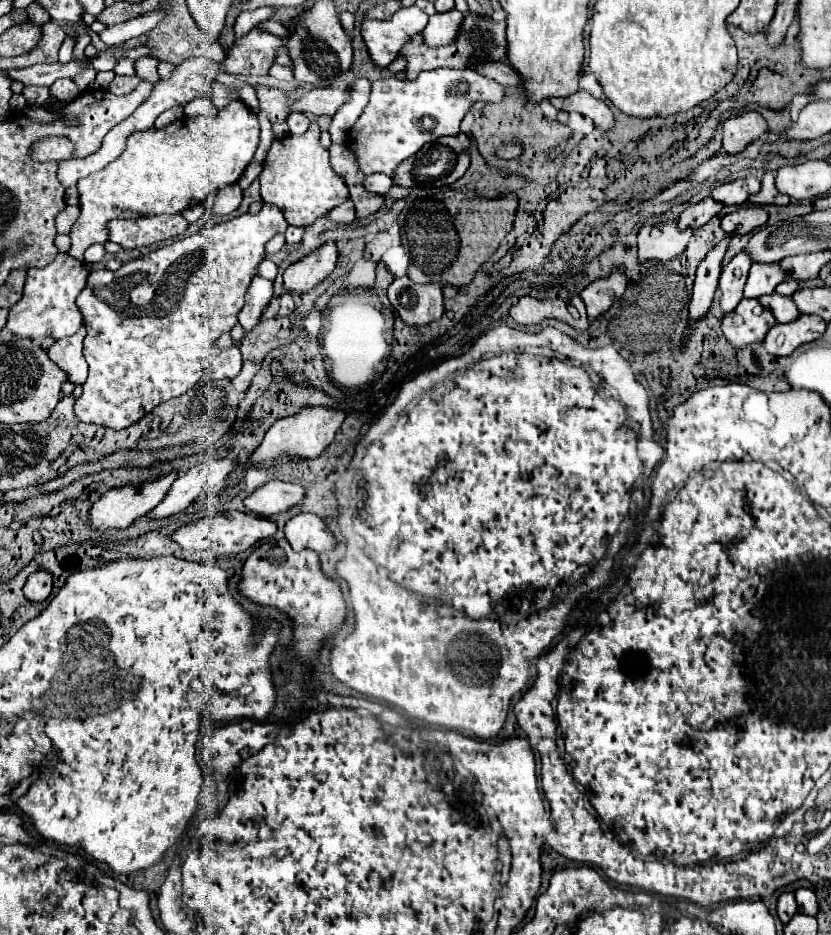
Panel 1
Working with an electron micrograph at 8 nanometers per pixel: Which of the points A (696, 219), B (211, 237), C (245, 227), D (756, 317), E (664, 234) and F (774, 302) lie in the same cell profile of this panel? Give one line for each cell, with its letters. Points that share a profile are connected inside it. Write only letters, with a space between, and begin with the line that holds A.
A
B C
D
E
F

